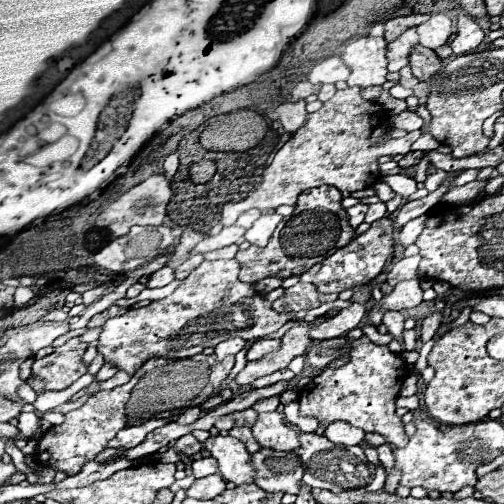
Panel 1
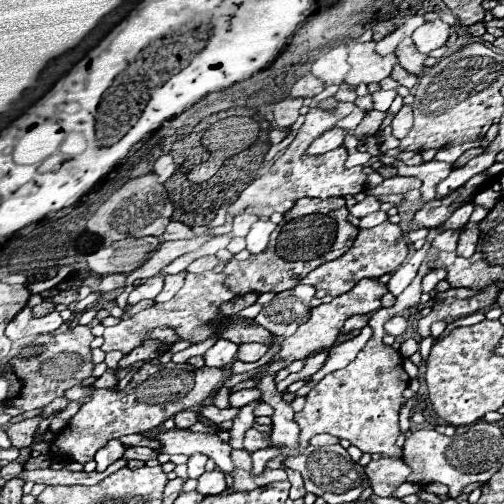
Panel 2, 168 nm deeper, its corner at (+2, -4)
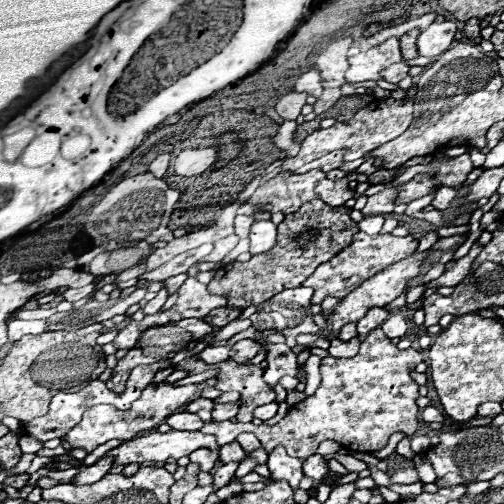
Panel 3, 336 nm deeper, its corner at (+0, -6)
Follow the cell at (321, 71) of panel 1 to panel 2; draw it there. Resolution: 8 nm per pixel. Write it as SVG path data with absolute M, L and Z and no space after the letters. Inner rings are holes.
M343 46L329 50L321 58L317 58L315 64L311 66L311 74L317 76L319 80L323 80L325 86L341 84L345 80L347 72L349 72L347 48L343 48Z

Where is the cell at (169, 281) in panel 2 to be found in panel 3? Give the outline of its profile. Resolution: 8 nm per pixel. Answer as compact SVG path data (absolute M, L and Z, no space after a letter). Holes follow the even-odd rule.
M161 288L161 290L159 290L159 294L143 306L143 312L145 312L145 314L155 314L155 312L165 304L165 300L167 300L167 290L165 290L165 288Z

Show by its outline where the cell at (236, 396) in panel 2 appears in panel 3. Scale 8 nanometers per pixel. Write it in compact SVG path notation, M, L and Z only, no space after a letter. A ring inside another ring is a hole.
M239 402L217 404L217 406L213 408L213 418L211 418L211 422L225 422L225 420L231 420L231 418L235 418L237 410L239 410Z

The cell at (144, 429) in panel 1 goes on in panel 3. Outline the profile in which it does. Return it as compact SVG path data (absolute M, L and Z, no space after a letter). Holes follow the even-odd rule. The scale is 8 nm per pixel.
M109 456L99 458L93 466L89 466L89 468L85 468L85 470L81 470L81 472L71 480L71 484L83 486L83 484L95 484L95 482L99 482L99 480L109 472L111 462L113 462L113 460L111 460Z

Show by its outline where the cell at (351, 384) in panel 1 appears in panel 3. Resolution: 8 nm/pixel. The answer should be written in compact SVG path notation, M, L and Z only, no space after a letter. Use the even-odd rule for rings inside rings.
M375 328L373 332L369 332L365 336L365 340L361 342L361 350L357 356L353 358L333 358L333 356L325 356L321 360L321 384L317 388L317 392L313 396L307 396L303 402L295 404L289 408L287 416L275 424L275 426L267 426L267 424L241 424L241 422L219 422L219 424L203 424L203 432L205 434L213 434L217 438L217 444L223 446L227 442L233 442L241 432L253 432L263 448L267 452L271 452L275 446L285 446L285 450L293 456L293 458L309 458L311 454L317 452L317 446L323 440L335 440L339 442L343 448L347 448L349 452L375 452L379 448L383 448L389 440L389 436L393 432L403 432L405 436L413 436L419 428L419 408L415 404L417 396L419 396L419 384L411 378L411 368L415 368L419 362L423 362L423 354L415 348L407 348L407 350L399 350L385 334L381 328Z

